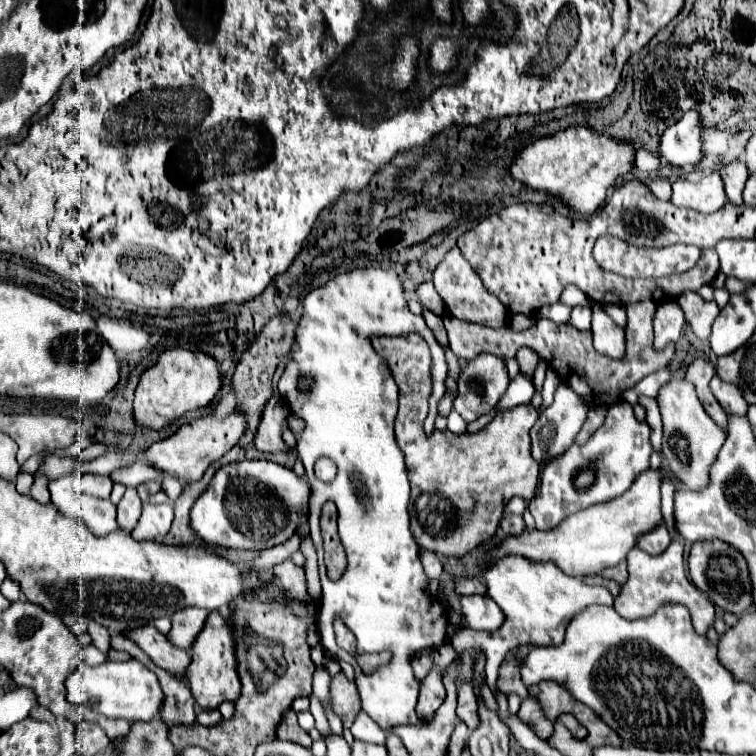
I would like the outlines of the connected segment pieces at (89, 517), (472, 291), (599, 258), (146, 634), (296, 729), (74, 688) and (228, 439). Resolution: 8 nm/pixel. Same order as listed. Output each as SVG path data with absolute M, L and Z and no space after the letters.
M71 475L49 483L51 501L61 515L81 519L95 535L107 535L117 529L115 505L109 499L97 499L71 489Z
M459 247L451 249L445 255L445 259L437 265L437 269L433 271L433 285L435 285L435 291L441 295L443 303L447 305L447 311L455 315L457 319L465 319L471 323L483 323L493 329L499 329L507 323L507 309L503 307L499 299L491 297L491 293L485 291L481 279L475 275L471 265L465 261Z
M603 235L595 243L593 257L595 257L595 261L603 269L613 271L617 275L659 279L659 277L667 277L667 275L683 273L683 271L691 269L697 263L697 259L699 259L699 249L693 247L693 245L671 245L671 247L661 247L661 249L655 249L655 247L635 247L635 245L627 243L627 241L621 241L621 239L613 237L613 235Z
M153 625L139 627L139 631L131 631L129 637L145 651L151 661L165 669L169 675L185 681L187 665L191 663L191 655L179 647L175 647L165 635L161 635Z
M287 711L287 715L283 715L281 723L279 723L279 731L277 731L277 739L285 739L285 741L295 741L303 747L311 747L311 737L299 727L297 723L297 715L295 711Z
M129 659L125 663L111 663L105 661L99 667L81 665L69 679L67 679L67 699L71 703L89 707L105 717L113 719L127 719L129 723L135 721L153 721L159 719L165 695L157 681L157 675L145 667L137 659Z
M233 411L225 417L217 417L217 415L209 413L201 419L185 423L171 437L151 445L145 451L145 459L149 459L149 463L155 465L157 469L191 483L191 481L201 479L201 475L207 471L207 467L213 461L221 459L227 451L231 451L235 447L235 443L239 443L239 439L245 435L245 429L247 429L247 417L241 411Z

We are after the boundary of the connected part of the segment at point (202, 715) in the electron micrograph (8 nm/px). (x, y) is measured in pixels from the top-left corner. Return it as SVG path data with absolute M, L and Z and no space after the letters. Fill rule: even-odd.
M197 709L197 723L205 725L205 727L211 727L211 725L219 723L221 719L223 719L223 717L221 717L221 713L219 713L217 709L211 709L211 711L207 711L207 709Z

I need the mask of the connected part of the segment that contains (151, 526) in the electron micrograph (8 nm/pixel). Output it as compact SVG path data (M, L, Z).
M145 503L141 519L139 519L135 531L131 531L131 535L133 535L133 539L139 539L139 541L161 539L163 535L167 535L171 521L173 521L171 503L163 503L163 505Z

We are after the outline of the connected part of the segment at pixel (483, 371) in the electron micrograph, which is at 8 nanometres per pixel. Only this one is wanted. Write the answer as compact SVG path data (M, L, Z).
M481 353L475 359L467 361L461 367L461 373L457 377L457 397L453 403L453 409L465 419L465 421L475 421L477 417L485 415L489 409L493 409L499 399L503 397L503 393L509 387L509 373L507 373L507 365L505 359L493 355L493 353Z

